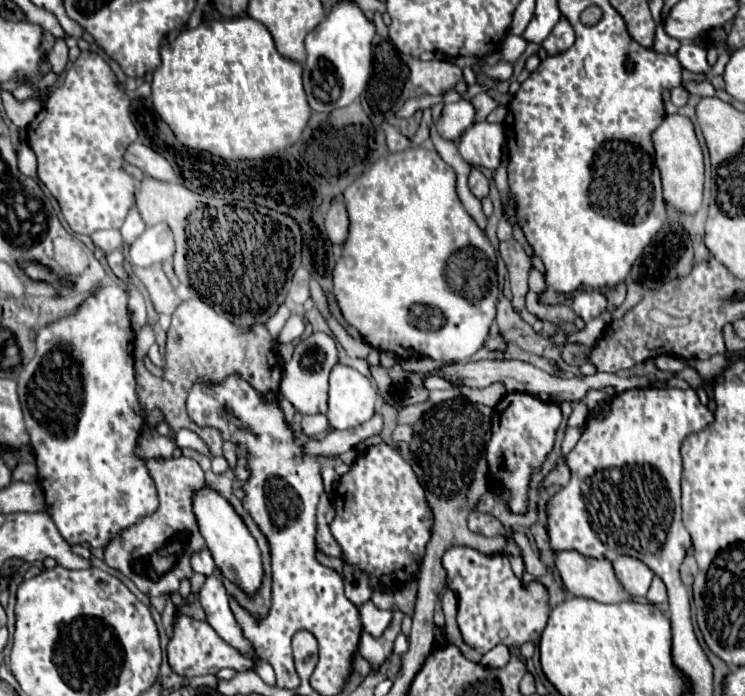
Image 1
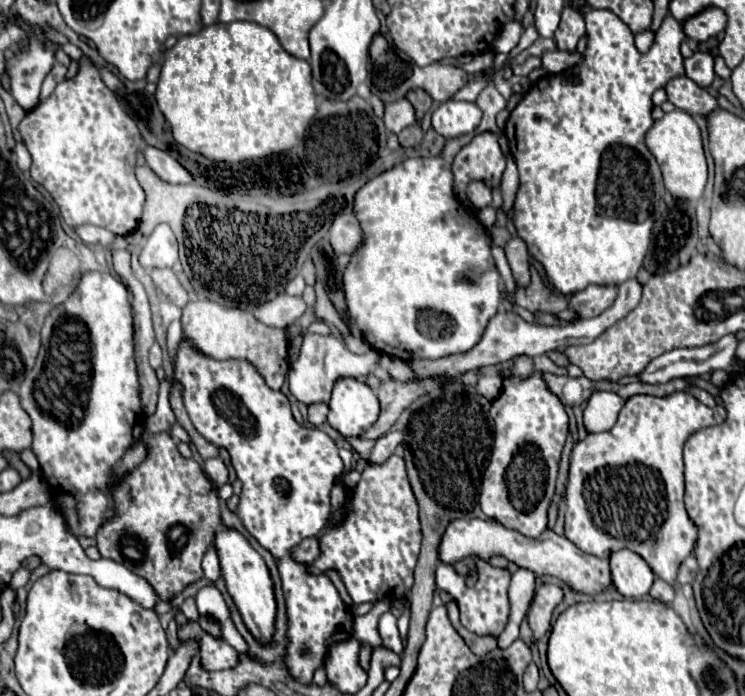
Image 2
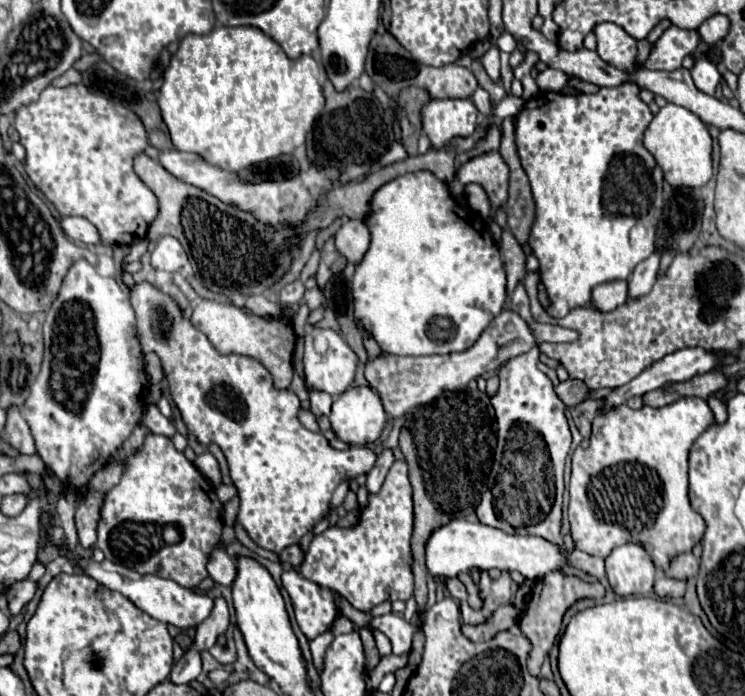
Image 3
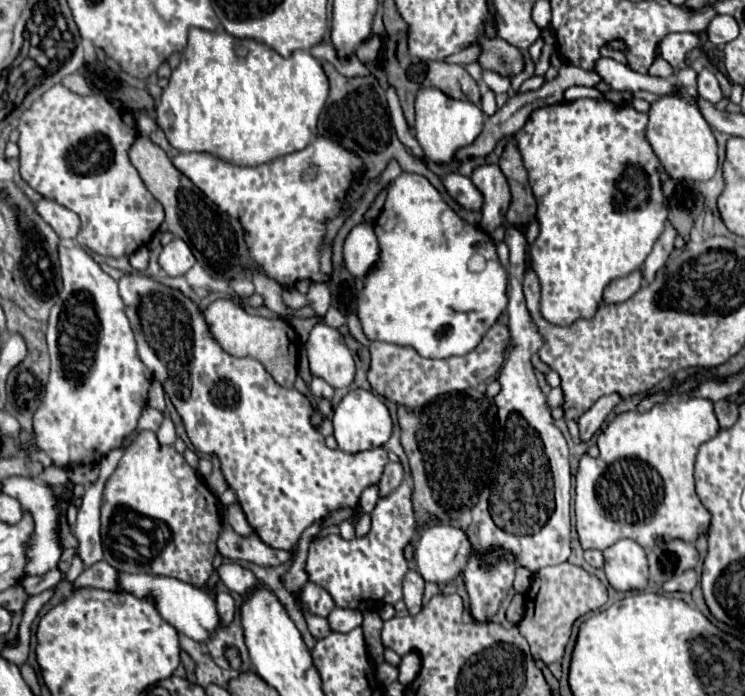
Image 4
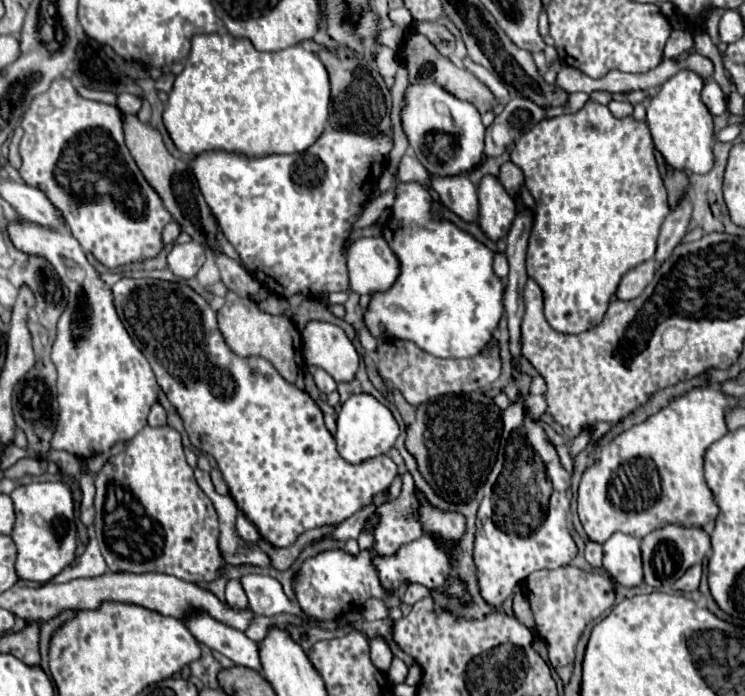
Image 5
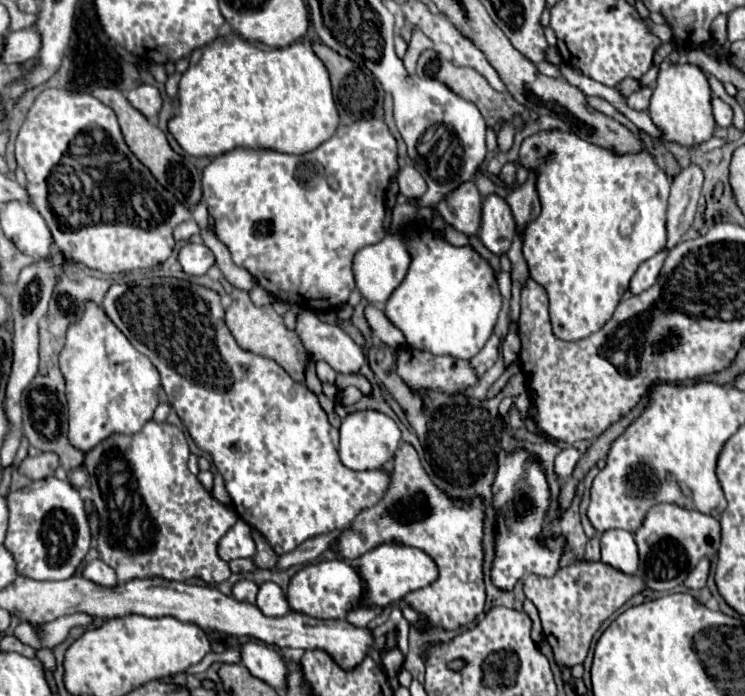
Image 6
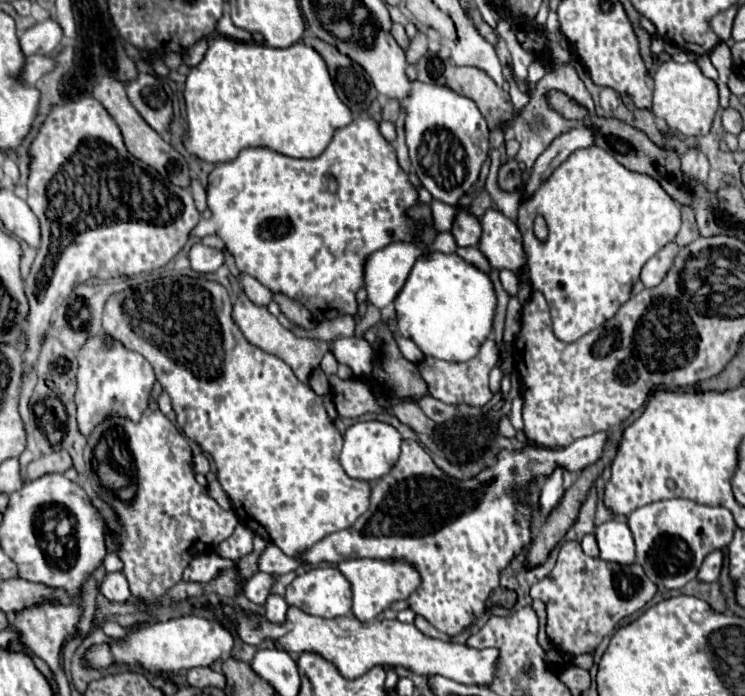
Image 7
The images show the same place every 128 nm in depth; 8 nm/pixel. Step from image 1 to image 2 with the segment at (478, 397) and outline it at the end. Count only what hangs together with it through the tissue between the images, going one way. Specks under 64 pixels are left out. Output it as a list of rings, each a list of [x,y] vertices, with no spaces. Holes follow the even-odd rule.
[[[382,354],[380,356],[380,368],[384,368],[392,378],[396,380],[408,380],[408,378],[414,378],[412,370],[406,366],[404,360],[400,358],[394,358],[394,356],[388,356],[388,354]],[[494,374],[494,376],[480,376],[478,384],[476,384],[476,390],[482,396],[486,396],[488,400],[494,400],[500,394],[500,388],[502,388],[502,376],[498,376],[498,374]]]

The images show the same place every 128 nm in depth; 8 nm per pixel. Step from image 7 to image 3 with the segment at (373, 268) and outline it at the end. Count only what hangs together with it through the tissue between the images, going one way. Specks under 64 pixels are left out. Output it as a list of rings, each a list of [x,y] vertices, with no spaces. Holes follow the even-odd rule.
[[[346,220],[336,232],[336,248],[346,256],[350,264],[358,264],[368,252],[372,236],[364,220]]]

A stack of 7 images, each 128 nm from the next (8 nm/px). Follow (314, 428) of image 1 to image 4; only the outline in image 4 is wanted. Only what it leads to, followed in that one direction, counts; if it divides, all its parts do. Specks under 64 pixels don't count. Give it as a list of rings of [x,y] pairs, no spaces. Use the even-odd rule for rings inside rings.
[[[318,376],[312,380],[310,384],[310,390],[316,398],[332,398],[334,396],[334,388],[326,382],[326,380],[320,380]]]

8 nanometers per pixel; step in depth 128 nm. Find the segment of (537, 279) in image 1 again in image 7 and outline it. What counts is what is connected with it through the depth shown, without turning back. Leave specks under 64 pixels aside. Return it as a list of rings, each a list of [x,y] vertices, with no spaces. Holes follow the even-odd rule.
[[[670,242],[666,244],[656,256],[652,256],[644,268],[642,268],[642,274],[640,274],[640,280],[644,282],[646,288],[654,288],[656,284],[660,284],[660,280],[668,274],[668,270],[672,268],[674,264],[674,258],[678,256],[680,248],[676,242]]]

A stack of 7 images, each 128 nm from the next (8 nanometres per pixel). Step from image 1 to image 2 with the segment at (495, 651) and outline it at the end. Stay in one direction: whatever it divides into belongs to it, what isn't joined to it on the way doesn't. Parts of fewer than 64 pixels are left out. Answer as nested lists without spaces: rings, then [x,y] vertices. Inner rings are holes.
[[[522,568],[516,570],[512,574],[508,596],[510,596],[510,616],[508,616],[508,624],[506,624],[504,632],[498,636],[500,648],[510,646],[518,638],[520,624],[534,598],[534,574],[528,570],[522,570]]]

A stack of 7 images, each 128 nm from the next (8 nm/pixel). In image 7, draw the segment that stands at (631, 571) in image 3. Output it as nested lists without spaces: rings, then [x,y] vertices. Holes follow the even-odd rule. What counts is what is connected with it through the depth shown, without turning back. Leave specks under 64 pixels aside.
[[[610,520],[596,528],[596,542],[600,548],[600,558],[616,564],[632,564],[634,562],[634,544],[632,532],[628,532],[628,524],[624,520]]]

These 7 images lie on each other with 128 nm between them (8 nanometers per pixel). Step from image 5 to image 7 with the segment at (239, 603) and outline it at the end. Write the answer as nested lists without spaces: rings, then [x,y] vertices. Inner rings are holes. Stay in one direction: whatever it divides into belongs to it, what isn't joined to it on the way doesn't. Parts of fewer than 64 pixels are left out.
[[[256,572],[256,574],[248,580],[248,586],[244,586],[244,594],[248,596],[250,602],[254,602],[254,604],[264,604],[264,600],[270,596],[270,590],[272,590],[274,582],[276,582],[274,576],[264,574],[264,572]]]

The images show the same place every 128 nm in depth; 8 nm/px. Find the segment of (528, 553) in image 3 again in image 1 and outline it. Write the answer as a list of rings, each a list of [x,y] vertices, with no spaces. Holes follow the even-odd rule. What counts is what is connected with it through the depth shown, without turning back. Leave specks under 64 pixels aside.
[[[576,550],[556,552],[554,566],[570,594],[596,602],[626,602],[632,600],[614,576],[614,568],[606,558],[588,558]]]

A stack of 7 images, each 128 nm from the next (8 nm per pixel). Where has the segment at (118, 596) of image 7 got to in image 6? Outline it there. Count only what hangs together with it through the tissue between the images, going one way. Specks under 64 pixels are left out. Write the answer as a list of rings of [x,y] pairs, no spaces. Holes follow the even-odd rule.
[[[102,560],[88,562],[86,568],[84,568],[84,578],[92,580],[98,586],[104,586],[104,588],[116,588],[118,586],[116,572],[112,572],[112,568],[108,568],[108,564],[104,564]]]

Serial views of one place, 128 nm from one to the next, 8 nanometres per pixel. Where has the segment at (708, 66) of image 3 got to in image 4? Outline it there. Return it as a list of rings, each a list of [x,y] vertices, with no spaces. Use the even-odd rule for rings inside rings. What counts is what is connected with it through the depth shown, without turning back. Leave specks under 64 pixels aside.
[[[704,68],[704,70],[698,74],[698,94],[700,94],[700,98],[708,100],[710,104],[718,104],[718,102],[724,98],[716,76],[714,76],[708,68]]]

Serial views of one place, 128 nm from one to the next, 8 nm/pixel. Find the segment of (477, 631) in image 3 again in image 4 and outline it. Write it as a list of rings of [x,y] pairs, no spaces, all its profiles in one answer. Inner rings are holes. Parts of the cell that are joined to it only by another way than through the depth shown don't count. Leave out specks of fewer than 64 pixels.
[[[516,594],[512,598],[512,602],[510,602],[508,610],[506,610],[506,618],[512,624],[518,624],[524,618],[524,598],[522,598],[522,594]]]

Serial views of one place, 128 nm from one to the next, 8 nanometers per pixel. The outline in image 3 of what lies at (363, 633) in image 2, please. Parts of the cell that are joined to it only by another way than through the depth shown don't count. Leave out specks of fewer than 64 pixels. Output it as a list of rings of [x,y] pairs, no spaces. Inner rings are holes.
[[[374,630],[374,638],[376,638],[376,646],[378,646],[378,652],[380,652],[380,656],[388,656],[388,654],[392,654],[390,640],[388,640],[388,638],[386,638],[382,632]]]

